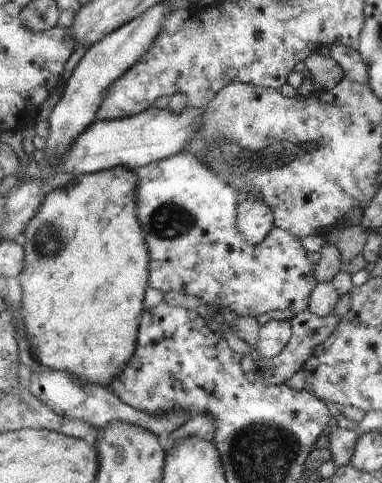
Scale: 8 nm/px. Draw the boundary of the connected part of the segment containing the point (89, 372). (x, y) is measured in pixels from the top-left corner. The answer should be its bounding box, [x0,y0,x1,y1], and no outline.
[19,167,151,386]

